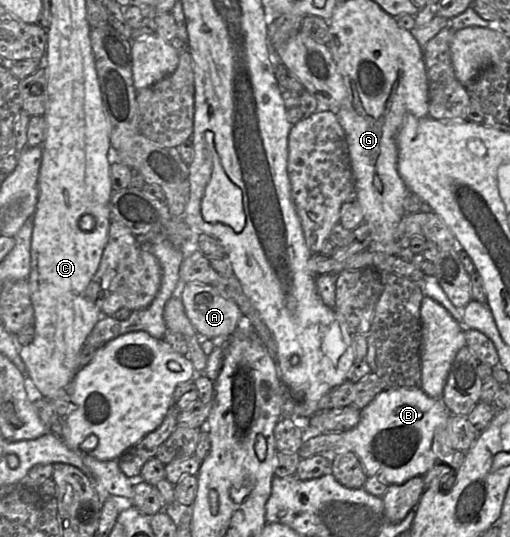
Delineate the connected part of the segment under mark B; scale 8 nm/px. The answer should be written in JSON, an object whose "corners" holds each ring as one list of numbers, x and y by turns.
{"corners":[[421,388,385,389,361,410,357,426,345,432,322,433,306,439,298,455,301,459,322,455,333,460,339,453,352,452,359,458,367,477,376,476,388,485,401,485,413,477,424,476,435,463,453,453,449,435,450,416,442,399,428,396]]}

